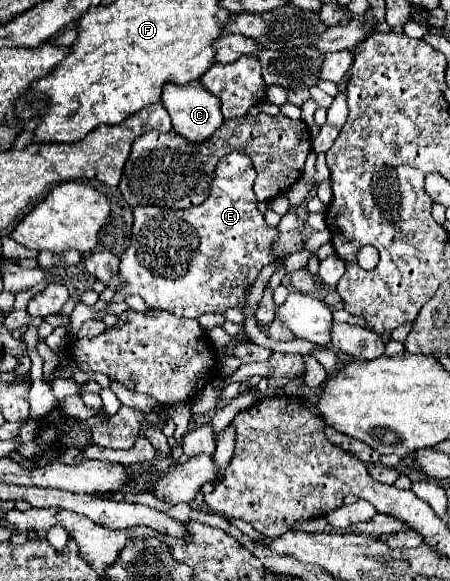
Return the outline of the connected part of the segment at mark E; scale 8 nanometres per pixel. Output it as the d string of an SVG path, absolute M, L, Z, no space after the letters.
M232 152L228 156L224 156L218 166L216 166L216 178L214 178L214 184L212 184L212 190L210 190L210 196L200 204L200 206L194 206L194 208L188 208L188 210L166 210L166 208L158 208L158 206L134 206L134 226L132 226L132 244L128 246L128 250L120 256L120 270L118 270L118 280L122 282L122 286L118 288L116 292L116 300L114 302L124 302L128 296L142 296L144 302L154 308L154 310L168 310L176 316L182 316L182 318L198 318L200 314L204 312L216 312L216 314L222 314L224 310L228 308L242 308L244 306L244 292L252 286L252 282L256 280L256 276L260 274L260 270L274 262L272 258L272 242L276 240L276 234L278 230L276 228L268 228L266 222L264 222L264 214L258 212L258 200L254 196L254 190L252 190L252 184L256 180L256 172L254 172L254 166L250 162L248 156L240 154L240 152Z

